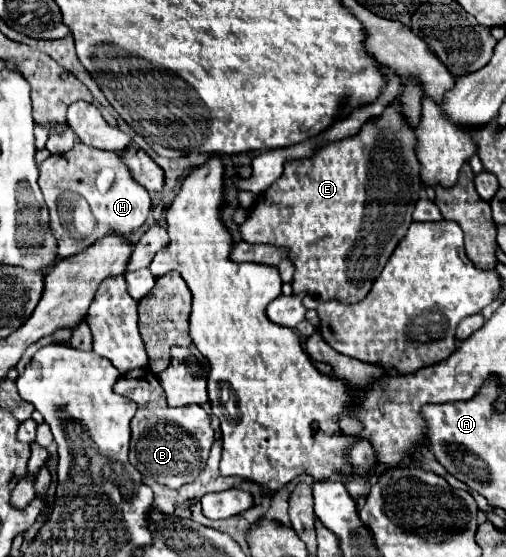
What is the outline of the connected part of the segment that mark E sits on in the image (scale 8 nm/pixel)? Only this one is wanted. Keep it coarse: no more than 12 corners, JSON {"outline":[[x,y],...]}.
{"outline":[[387,107],[285,163],[245,243],[293,295],[359,303],[413,223],[415,131]]}

